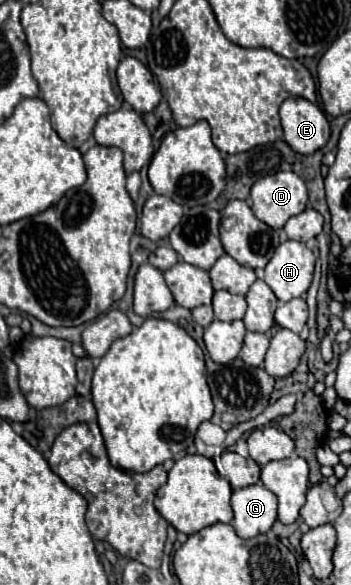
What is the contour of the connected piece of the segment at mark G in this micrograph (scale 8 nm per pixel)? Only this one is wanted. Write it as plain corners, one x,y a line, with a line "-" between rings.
248,485
232,491
232,527
244,539
270,531
276,521
276,495
264,485

